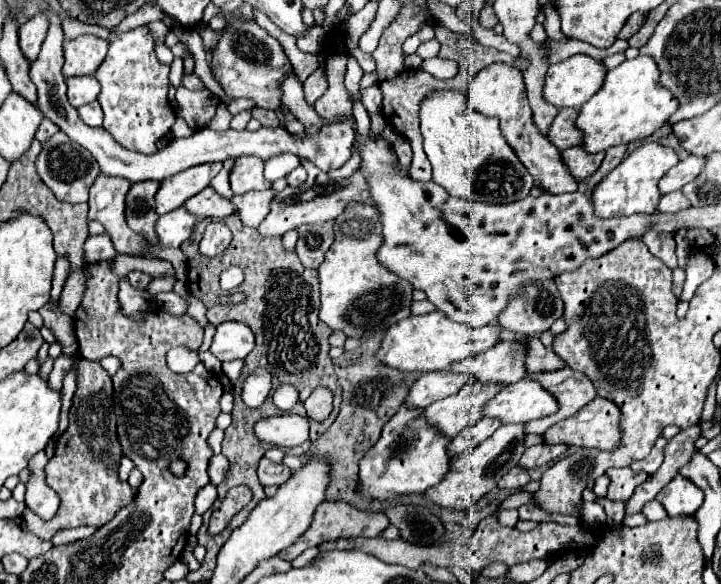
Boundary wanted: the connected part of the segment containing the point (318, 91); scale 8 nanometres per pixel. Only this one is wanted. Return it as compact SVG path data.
M318 68L316 72L312 72L306 80L304 80L304 96L310 104L314 104L322 94L324 90L328 88L328 80L324 76L324 70Z

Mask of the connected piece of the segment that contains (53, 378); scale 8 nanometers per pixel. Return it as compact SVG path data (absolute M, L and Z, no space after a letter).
M61 355L55 360L53 370L48 377L48 383L51 388L54 388L54 390L60 390L62 388L62 381L71 369L76 357L77 355L71 357Z

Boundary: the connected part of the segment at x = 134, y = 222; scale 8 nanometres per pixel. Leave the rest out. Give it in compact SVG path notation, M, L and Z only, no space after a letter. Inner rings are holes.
M138 182L132 184L128 196L126 196L126 222L128 226L144 236L150 246L158 244L156 238L156 220L158 214L154 212L154 194L158 192L158 182Z

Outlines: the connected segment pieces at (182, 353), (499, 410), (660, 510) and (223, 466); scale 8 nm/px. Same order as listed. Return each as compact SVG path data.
M183 346L172 348L166 359L170 365L168 367L176 374L188 373L201 362L197 352L189 351Z
M524 378L498 392L484 406L484 414L502 420L502 424L512 424L552 416L558 408L560 404L552 392L548 392L540 382Z
M652 500L652 502L648 502L646 506L644 506L644 510L642 510L642 514L650 520L650 522L656 522L656 520L662 520L662 518L666 518L666 512L664 512L664 507L658 500Z
M222 454L212 456L210 466L208 466L210 482L212 482L214 486L218 486L218 484L226 478L226 472L228 472L228 460L226 460L226 456L222 456Z

